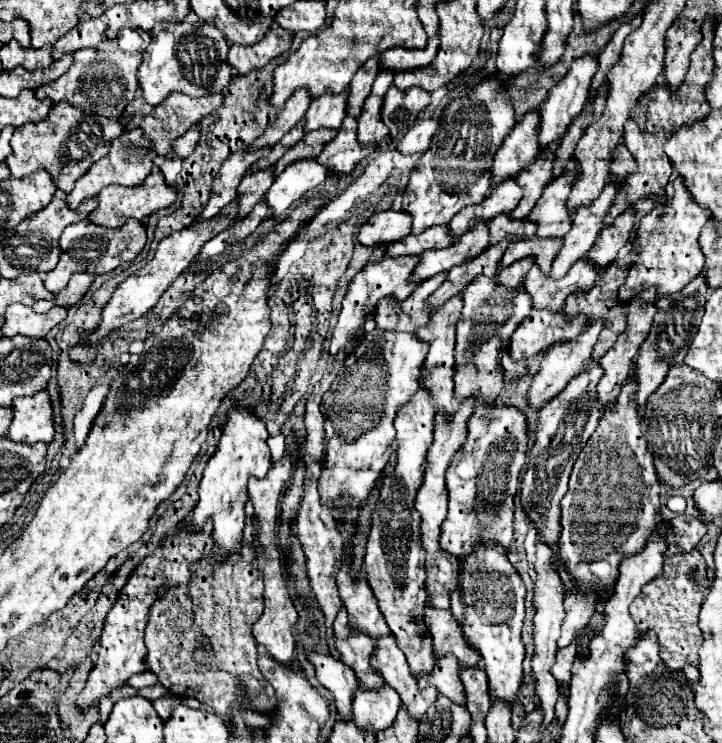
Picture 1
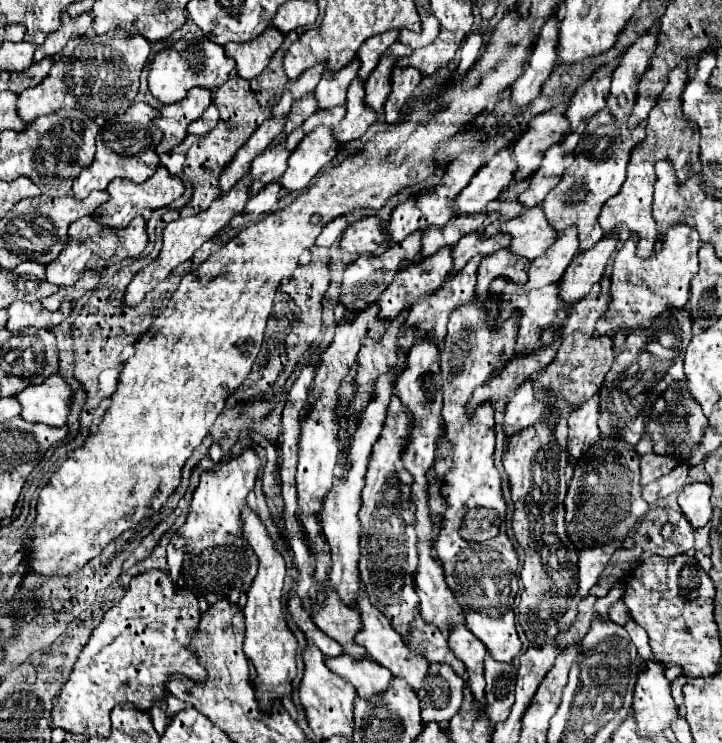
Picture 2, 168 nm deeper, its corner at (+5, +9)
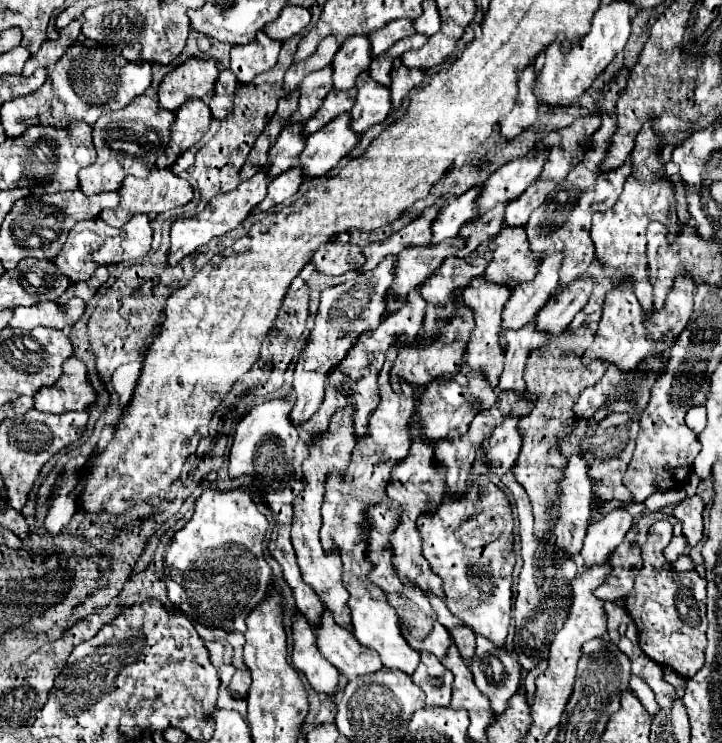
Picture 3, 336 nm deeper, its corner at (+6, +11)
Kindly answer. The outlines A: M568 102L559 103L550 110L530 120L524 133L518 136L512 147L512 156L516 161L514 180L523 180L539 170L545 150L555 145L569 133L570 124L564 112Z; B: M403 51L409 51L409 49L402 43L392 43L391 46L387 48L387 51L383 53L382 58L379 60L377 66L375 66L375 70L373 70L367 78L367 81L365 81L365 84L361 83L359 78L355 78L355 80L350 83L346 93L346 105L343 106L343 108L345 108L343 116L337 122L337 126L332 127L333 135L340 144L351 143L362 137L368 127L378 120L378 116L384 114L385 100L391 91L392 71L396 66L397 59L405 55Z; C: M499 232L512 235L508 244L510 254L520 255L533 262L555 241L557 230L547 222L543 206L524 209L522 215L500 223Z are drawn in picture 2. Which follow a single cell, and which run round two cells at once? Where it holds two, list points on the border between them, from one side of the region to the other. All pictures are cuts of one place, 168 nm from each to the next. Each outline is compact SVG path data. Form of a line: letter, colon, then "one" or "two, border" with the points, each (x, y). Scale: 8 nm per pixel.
A: one
B: two, border (364, 84), (363, 102), (377, 116)
C: one

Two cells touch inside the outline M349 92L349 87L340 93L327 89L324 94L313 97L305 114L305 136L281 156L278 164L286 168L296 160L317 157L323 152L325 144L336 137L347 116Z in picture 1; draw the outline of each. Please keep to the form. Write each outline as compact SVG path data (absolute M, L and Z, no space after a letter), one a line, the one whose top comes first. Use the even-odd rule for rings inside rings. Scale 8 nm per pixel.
M349 87L340 93L327 89L324 94L313 97L305 114L305 131L315 131L319 128L340 129L344 117L347 116L349 92Z
M319 128L315 131L307 131L303 139L291 146L284 155L278 160L278 164L284 164L284 168L289 164L296 163L296 160L303 160L311 157L317 157L323 152L325 144L333 140L338 133L335 128Z

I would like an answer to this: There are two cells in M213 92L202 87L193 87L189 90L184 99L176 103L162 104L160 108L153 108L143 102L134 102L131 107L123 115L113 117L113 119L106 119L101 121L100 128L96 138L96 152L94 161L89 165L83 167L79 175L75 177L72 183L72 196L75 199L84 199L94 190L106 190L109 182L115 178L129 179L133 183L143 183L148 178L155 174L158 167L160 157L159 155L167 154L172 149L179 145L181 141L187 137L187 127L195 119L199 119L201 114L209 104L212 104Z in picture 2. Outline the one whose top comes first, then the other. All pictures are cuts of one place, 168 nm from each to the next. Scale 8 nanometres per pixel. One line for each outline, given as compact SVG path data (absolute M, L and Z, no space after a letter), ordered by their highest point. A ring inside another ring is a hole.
M193 87L184 99L176 103L162 104L154 125L163 132L156 148L158 155L167 154L187 137L187 127L212 104L213 92L202 87Z
M134 102L131 107L123 115L113 117L113 119L106 119L101 121L100 128L96 138L96 152L94 161L89 165L83 167L79 175L75 177L72 183L72 196L75 199L84 199L94 190L106 190L109 182L115 178L129 179L133 183L143 183L148 178L155 174L158 167L160 157L157 154L156 148L163 138L163 132L154 125L154 119L158 116L158 109L153 108L143 102Z

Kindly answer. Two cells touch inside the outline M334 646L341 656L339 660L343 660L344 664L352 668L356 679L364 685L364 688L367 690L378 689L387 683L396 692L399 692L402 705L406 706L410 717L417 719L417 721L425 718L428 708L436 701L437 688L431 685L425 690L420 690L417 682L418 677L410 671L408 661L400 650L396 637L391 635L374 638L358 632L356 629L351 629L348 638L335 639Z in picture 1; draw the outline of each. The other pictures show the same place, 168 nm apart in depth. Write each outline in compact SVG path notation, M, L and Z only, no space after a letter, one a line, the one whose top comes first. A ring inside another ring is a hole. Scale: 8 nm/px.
M351 629L348 638L335 639L334 646L338 650L344 664L350 666L354 671L356 679L364 685L367 690L382 687L385 681L380 673L373 667L371 656L375 650L375 638L366 636L356 629Z
M396 637L375 638L375 650L371 656L373 667L391 688L399 692L402 705L406 706L410 717L417 721L425 718L428 708L436 701L437 688L433 685L420 690L415 675L410 671L408 661L397 644Z

